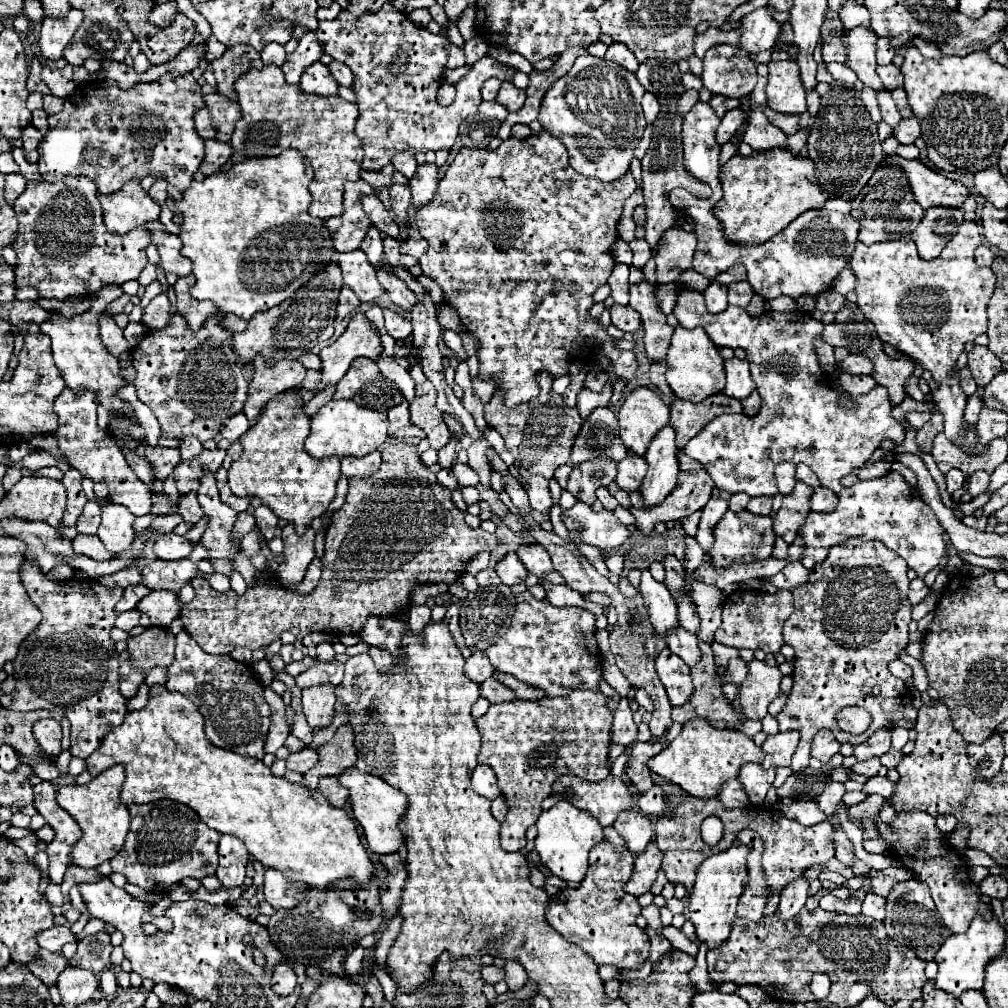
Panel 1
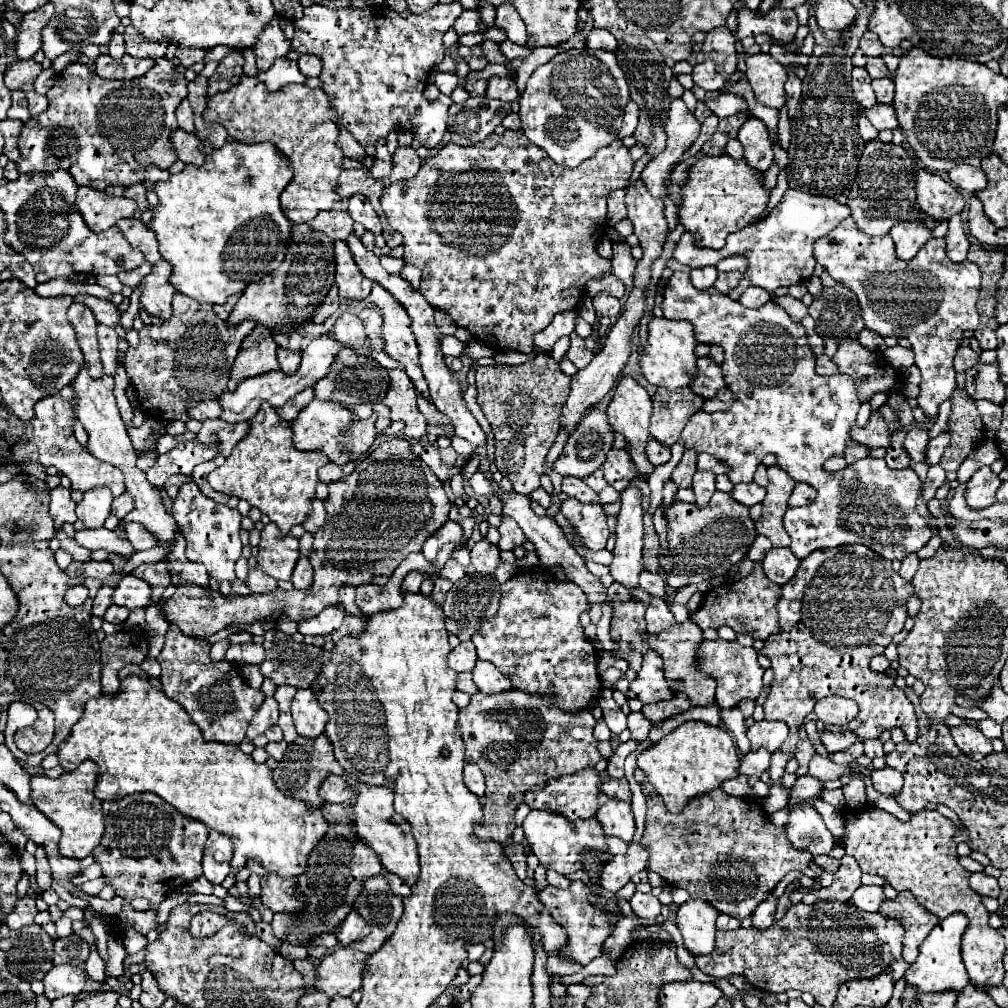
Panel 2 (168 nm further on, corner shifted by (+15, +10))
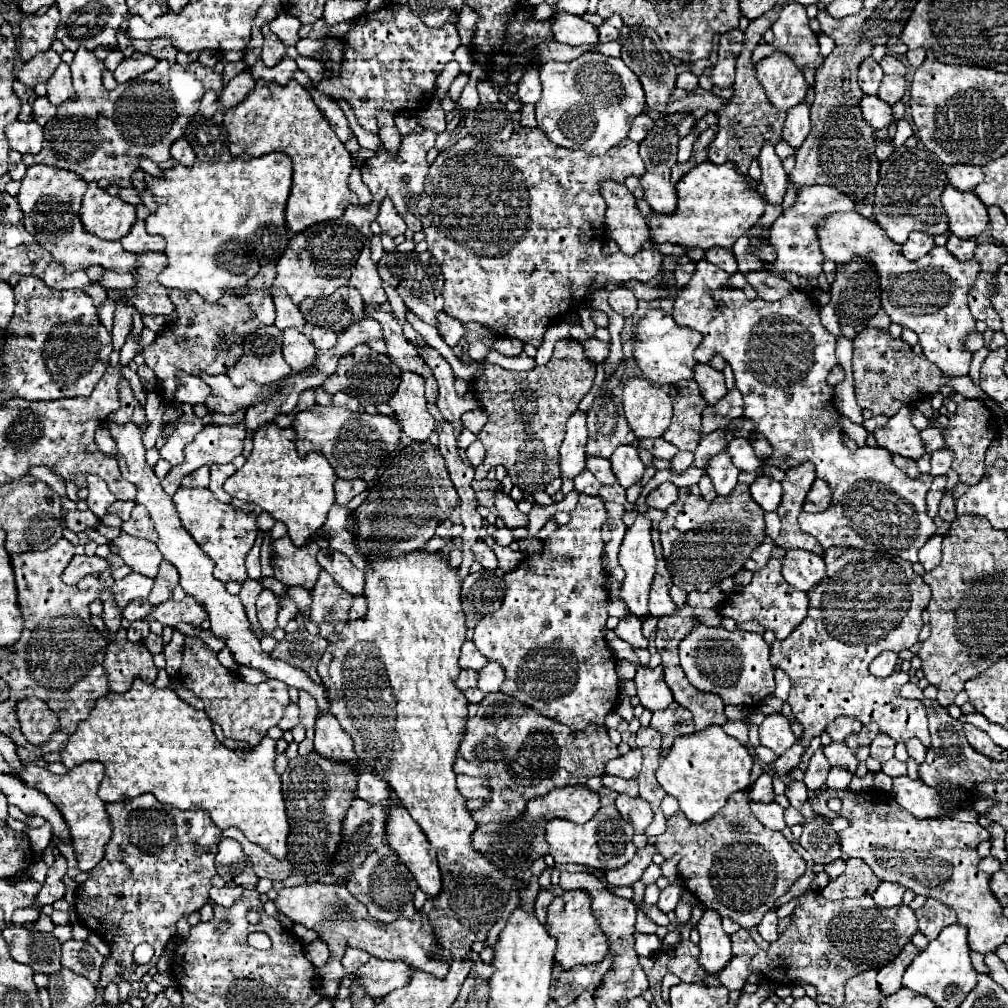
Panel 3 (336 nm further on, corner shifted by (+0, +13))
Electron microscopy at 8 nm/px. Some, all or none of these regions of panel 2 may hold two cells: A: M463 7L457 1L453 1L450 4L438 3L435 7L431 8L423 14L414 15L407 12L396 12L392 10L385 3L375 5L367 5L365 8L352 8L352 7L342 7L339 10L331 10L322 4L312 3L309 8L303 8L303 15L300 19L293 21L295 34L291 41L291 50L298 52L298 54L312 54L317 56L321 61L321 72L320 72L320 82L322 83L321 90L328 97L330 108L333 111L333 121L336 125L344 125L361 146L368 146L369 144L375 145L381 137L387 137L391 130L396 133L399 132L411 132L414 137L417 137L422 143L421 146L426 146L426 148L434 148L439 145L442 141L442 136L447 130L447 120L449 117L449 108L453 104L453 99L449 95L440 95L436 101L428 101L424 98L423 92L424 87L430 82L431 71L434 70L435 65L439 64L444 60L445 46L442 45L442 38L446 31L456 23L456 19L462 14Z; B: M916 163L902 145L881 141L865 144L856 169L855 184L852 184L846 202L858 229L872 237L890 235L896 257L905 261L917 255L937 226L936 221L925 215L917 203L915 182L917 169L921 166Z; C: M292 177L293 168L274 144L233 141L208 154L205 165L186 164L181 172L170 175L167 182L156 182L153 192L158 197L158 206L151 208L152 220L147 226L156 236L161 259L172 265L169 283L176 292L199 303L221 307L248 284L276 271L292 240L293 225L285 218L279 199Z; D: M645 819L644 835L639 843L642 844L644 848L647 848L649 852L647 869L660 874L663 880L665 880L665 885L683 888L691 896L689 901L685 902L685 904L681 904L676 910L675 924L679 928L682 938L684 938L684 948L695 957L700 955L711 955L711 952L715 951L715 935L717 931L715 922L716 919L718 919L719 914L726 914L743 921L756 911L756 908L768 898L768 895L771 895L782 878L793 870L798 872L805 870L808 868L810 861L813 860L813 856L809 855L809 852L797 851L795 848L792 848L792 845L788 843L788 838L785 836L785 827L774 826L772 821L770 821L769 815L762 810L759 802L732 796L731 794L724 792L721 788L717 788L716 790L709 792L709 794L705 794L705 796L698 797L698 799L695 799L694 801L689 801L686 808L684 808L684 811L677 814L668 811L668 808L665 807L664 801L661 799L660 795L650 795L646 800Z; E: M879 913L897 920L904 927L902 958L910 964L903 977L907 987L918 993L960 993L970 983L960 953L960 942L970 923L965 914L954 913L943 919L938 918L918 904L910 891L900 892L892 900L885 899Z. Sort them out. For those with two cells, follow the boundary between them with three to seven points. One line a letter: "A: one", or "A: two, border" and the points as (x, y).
A: one
B: two, border (921, 211), (913, 221), (900, 221), (896, 223), (889, 230), (889, 234)
C: one
D: two, border (691, 899), (699, 897), (707, 901), (719, 913)
E: two, border (940, 918), (939, 922), (917, 947), (915, 960), (910, 964)

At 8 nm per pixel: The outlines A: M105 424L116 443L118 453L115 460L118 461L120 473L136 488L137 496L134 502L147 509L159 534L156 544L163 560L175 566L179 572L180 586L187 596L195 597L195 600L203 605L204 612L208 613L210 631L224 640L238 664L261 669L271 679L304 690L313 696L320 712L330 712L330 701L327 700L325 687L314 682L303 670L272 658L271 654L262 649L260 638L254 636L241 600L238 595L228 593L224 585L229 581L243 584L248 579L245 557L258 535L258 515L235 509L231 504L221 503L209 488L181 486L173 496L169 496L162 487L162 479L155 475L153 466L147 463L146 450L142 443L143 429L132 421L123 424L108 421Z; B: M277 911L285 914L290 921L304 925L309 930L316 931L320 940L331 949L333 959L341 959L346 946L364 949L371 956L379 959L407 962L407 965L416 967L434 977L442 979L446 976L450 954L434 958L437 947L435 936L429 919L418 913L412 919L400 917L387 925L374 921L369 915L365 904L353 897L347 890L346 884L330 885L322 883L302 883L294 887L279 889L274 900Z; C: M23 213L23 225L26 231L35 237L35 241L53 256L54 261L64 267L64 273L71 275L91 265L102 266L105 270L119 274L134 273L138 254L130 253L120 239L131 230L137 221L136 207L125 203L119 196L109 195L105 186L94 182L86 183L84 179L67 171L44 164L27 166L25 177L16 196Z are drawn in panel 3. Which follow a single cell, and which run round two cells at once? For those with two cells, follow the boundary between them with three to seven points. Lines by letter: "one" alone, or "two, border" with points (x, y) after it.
A: two, border (172, 496), (171, 499), (182, 526), (213, 563), (213, 574), (224, 583)
B: one
C: two, border (88, 183), (78, 210), (79, 220), (92, 234), (107, 240), (119, 240)

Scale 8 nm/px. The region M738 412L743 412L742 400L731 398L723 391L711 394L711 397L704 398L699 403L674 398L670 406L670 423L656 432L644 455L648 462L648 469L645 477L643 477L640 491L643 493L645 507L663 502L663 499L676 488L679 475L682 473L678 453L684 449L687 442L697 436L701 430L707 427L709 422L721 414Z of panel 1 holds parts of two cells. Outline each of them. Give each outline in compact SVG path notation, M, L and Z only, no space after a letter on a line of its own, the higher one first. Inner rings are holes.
M723 391L711 394L699 403L675 397L670 406L670 424L675 427L678 448L683 450L691 438L721 414L738 412L743 412L742 400L731 398Z
M668 423L656 432L644 455L648 469L640 491L643 493L645 507L663 502L663 499L676 488L679 475L682 473L679 452L675 427Z

